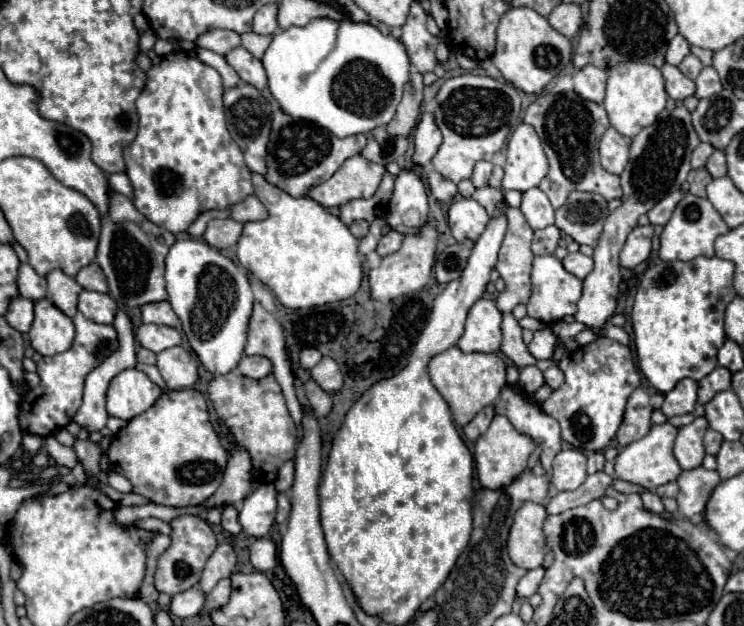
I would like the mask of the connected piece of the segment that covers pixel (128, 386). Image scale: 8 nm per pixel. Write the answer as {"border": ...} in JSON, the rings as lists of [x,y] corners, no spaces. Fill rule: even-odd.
{"border":[[[126,369],[110,381],[106,393],[106,409],[110,417],[130,421],[150,409],[160,395],[162,389],[152,383],[148,375],[138,369]]]}

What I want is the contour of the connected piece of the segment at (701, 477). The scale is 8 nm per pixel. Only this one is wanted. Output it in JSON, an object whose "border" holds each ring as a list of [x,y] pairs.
{"border":[[[696,467],[690,471],[682,471],[676,479],[680,493],[676,497],[678,501],[678,513],[686,519],[690,519],[694,525],[702,523],[702,511],[704,505],[712,493],[712,489],[720,483],[718,471],[708,471],[704,467]]]}

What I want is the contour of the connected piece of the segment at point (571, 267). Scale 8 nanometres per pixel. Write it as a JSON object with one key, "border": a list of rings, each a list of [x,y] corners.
{"border":[[[568,253],[564,259],[562,259],[562,265],[564,265],[564,269],[568,271],[568,273],[572,273],[574,277],[578,277],[578,279],[584,279],[590,271],[592,271],[592,267],[594,267],[594,261],[592,261],[592,257],[586,257],[586,255],[582,255],[582,253]]]}

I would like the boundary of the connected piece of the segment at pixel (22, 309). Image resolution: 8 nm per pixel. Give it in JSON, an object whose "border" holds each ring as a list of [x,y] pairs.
{"border":[[[16,297],[4,317],[16,331],[28,333],[34,321],[34,303],[24,297]]]}

